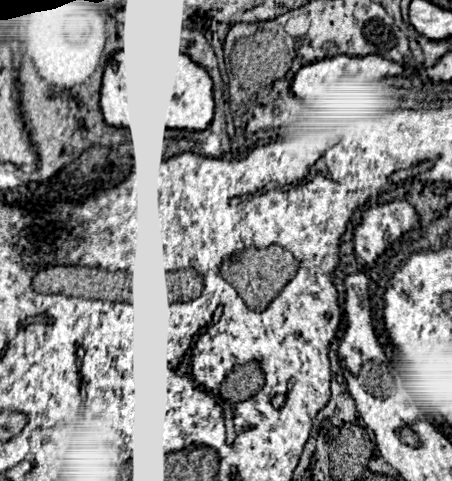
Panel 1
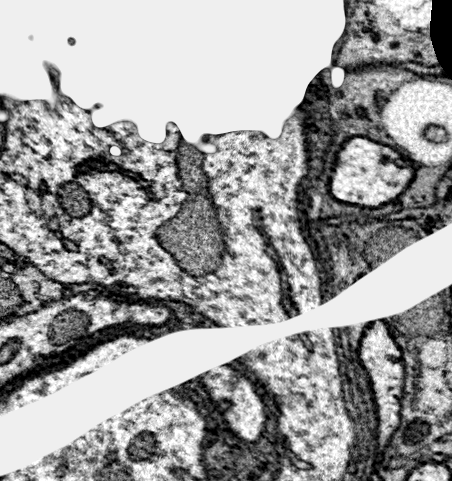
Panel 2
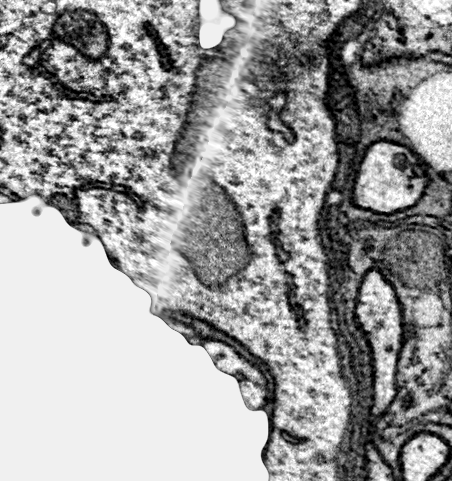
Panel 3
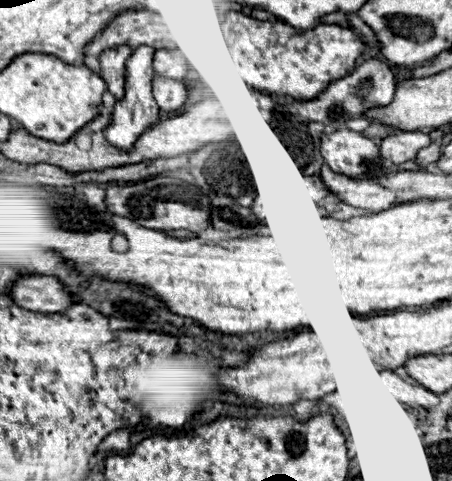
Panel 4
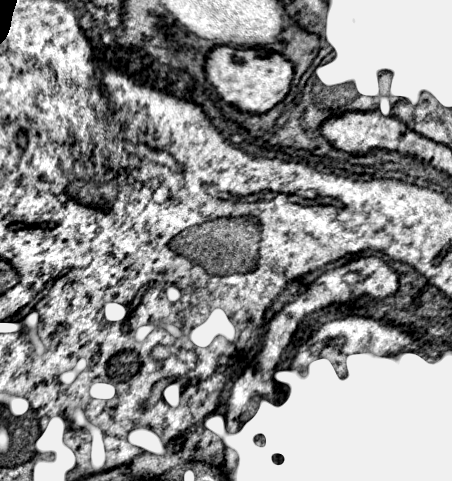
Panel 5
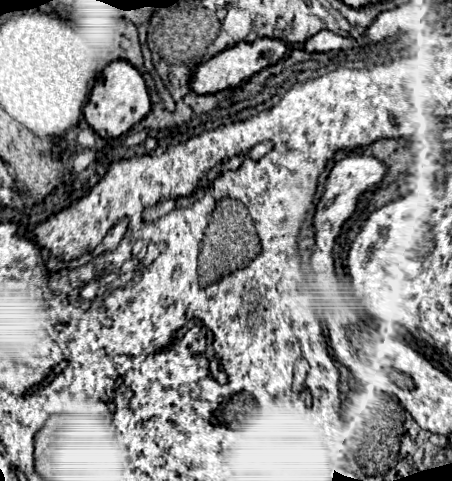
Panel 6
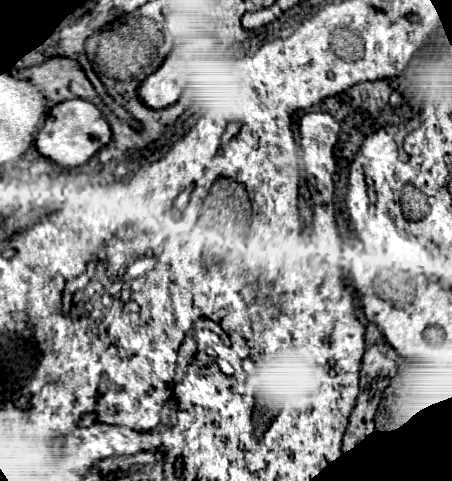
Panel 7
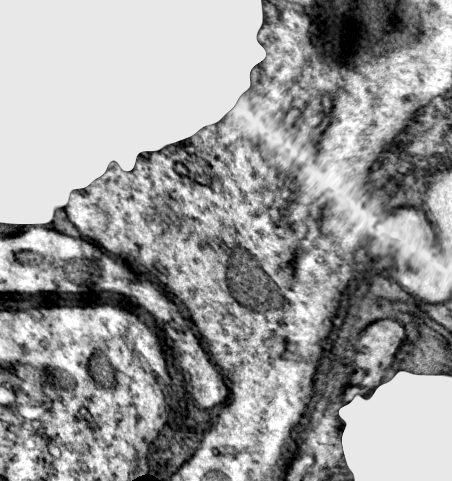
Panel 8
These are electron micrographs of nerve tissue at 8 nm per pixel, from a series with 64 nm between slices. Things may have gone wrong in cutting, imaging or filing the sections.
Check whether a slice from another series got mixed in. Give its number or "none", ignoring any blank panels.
4

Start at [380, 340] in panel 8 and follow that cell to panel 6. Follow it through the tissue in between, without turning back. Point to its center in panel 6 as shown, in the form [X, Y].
[228, 70]

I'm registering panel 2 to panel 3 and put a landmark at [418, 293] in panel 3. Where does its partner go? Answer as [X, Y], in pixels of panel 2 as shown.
[426, 337]

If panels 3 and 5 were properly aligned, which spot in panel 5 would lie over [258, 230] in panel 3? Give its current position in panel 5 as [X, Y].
[229, 215]

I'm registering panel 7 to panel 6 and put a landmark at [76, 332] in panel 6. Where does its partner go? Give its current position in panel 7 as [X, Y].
[105, 356]

